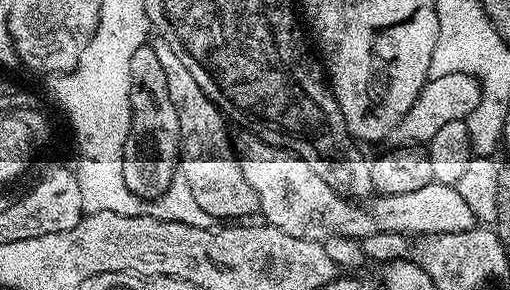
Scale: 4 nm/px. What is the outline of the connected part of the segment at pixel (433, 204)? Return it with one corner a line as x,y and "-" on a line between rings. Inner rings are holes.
245,136
245,141
238,145
238,156
240,159
240,170
242,175
250,187
254,187
254,191
258,195
258,203
260,204
260,213
263,220
269,225
278,227
278,231
286,231
286,235
294,235
294,239
310,239
311,241
326,242
331,237
355,237
363,239
366,235
378,235
378,231
386,231
387,233
406,233
409,235
423,235
426,233
457,233
458,231
466,231
467,229
477,228
478,222
474,211
470,211
469,205
462,200
462,195
458,195
455,185
443,185
437,181
426,187
420,188
419,191
405,191
402,195
372,195
364,200
349,199
334,191
334,187
330,187
330,183
326,183
326,179
322,179
314,171
314,167
310,167
310,163
306,163
302,158
296,156
295,153
290,153
286,149
277,149
275,145
267,145
266,142
257,139
255,136

